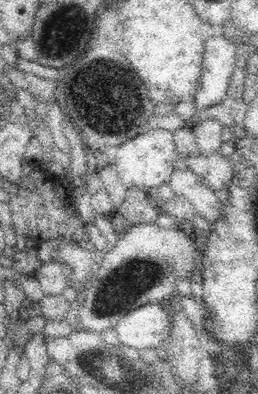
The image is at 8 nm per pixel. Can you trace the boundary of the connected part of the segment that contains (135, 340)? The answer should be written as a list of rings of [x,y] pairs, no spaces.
[[[148,304],[129,311],[111,333],[111,338],[120,338],[115,343],[132,348],[156,348],[168,336],[168,326],[172,326],[170,313],[160,304]]]

